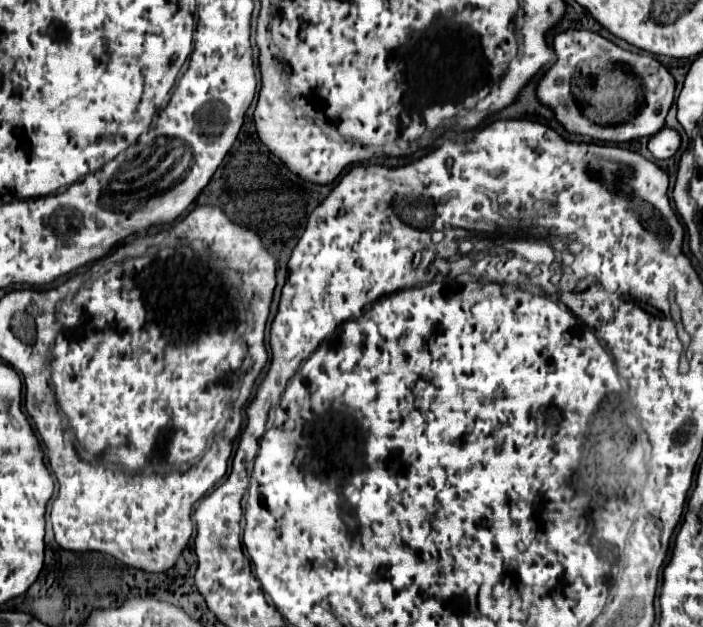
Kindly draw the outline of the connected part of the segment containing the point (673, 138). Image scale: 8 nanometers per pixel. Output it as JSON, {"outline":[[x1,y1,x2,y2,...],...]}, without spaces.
{"outline":[[664,128,662,132,656,132,650,140,648,140,648,150,654,154,654,158,670,158,676,154,676,150,680,148,680,134,672,128]]}

